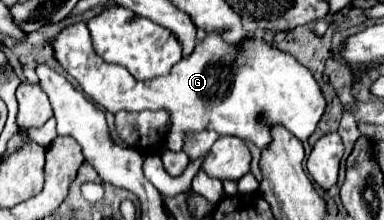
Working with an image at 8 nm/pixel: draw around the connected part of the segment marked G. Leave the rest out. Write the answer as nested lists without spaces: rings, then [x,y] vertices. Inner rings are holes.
[[[85,23],[63,29],[53,41],[53,49],[63,69],[77,79],[85,95],[89,95],[99,107],[111,113],[121,109],[167,109],[171,113],[167,147],[173,151],[181,149],[185,131],[203,129],[213,129],[221,136],[237,135],[243,141],[253,141],[257,147],[265,147],[271,141],[269,125],[273,123],[281,123],[299,141],[305,141],[315,131],[325,109],[325,99],[311,71],[299,65],[293,55],[283,53],[265,41],[257,41],[255,37],[245,41],[241,49],[235,49],[217,33],[207,35],[187,59],[173,65],[169,75],[153,81],[137,81],[125,67],[109,65],[97,57]],[[259,115],[265,117],[263,123],[259,123]]]

